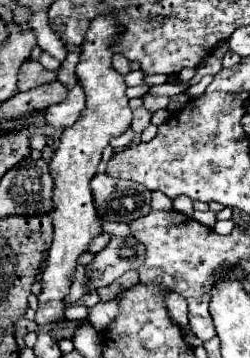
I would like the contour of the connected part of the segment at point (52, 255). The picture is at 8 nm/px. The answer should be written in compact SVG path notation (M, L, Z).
M97 16L91 22L85 44L81 48L81 60L77 64L77 76L79 84L85 88L87 104L79 120L61 132L59 146L53 160L49 162L49 172L53 176L53 242L47 250L47 260L41 270L41 292L37 294L39 308L35 316L35 322L39 326L65 320L65 296L69 294L71 274L77 266L77 260L89 248L93 238L103 232L103 222L95 210L89 182L97 174L97 164L101 162L103 148L113 136L119 136L131 124L131 108L125 94L127 86L123 74L119 74L111 66L113 52L109 50L109 44L113 42L113 36L117 36L117 32L121 32L121 28L109 16Z

